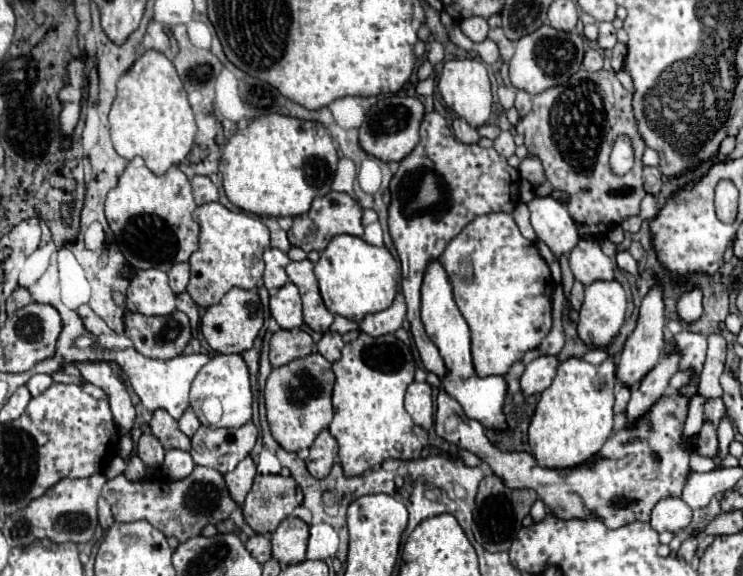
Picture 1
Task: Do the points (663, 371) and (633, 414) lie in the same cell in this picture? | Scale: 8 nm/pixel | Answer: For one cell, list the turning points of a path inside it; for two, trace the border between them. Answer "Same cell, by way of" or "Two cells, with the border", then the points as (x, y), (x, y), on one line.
Same cell, by way of (645, 402)

